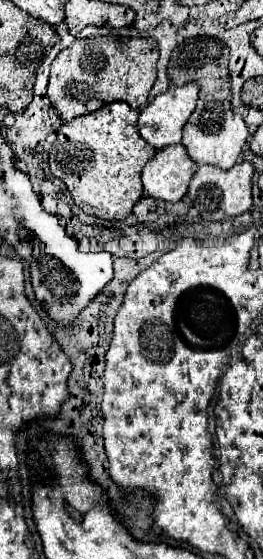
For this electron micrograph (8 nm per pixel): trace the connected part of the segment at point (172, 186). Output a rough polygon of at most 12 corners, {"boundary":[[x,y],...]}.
{"boundary":[[170,144],[142,170],[144,190],[178,202],[196,172],[182,144]]}

